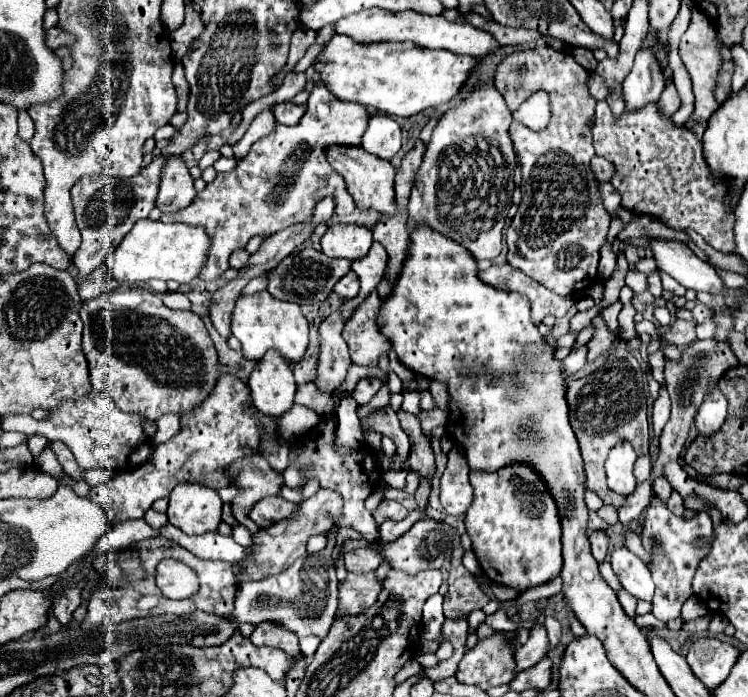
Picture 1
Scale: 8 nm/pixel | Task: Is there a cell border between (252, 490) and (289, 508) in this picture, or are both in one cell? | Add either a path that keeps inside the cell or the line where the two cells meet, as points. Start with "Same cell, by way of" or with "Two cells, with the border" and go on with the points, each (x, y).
Two cells, with the border (266, 528), (259, 527), (248, 516), (247, 511), (257, 501), (268, 496), (280, 494)

